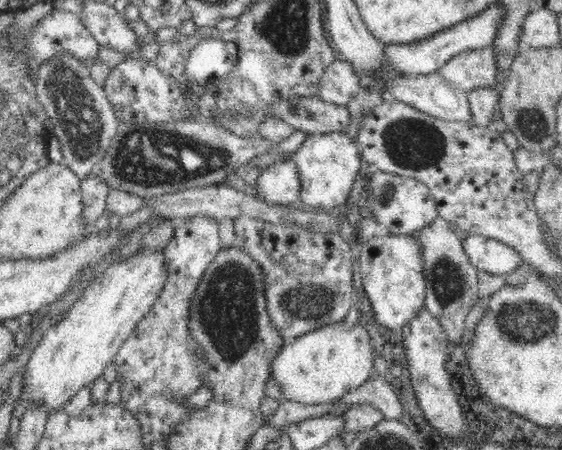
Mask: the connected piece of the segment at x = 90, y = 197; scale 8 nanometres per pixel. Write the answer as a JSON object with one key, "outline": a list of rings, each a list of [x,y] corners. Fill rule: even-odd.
{"outline":[[[93,174],[84,178],[80,186],[85,225],[94,226],[94,223],[106,212],[106,201],[111,188],[102,178]]]}

